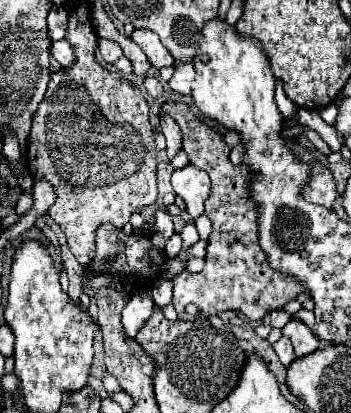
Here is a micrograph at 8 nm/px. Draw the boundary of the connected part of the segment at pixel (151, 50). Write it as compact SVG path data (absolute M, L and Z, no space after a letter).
M134 30L134 34L130 36L148 56L150 64L154 68L164 68L164 66L174 66L174 58L168 54L168 50L162 46L160 38L150 32L150 30Z

